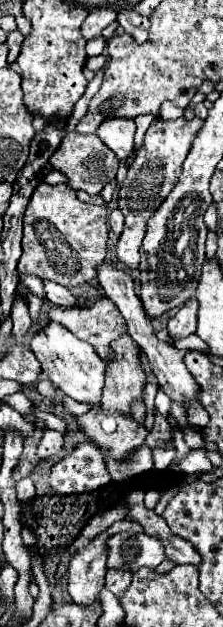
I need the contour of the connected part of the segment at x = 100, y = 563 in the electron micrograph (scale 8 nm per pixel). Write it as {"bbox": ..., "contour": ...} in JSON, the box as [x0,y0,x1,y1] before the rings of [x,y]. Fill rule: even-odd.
{"bbox":[68,522,143,605],"contour":[[[115,522],[106,533],[80,549],[68,565],[68,593],[76,605],[94,605],[100,601],[106,575],[106,539],[118,531],[143,532],[138,522]]]}

